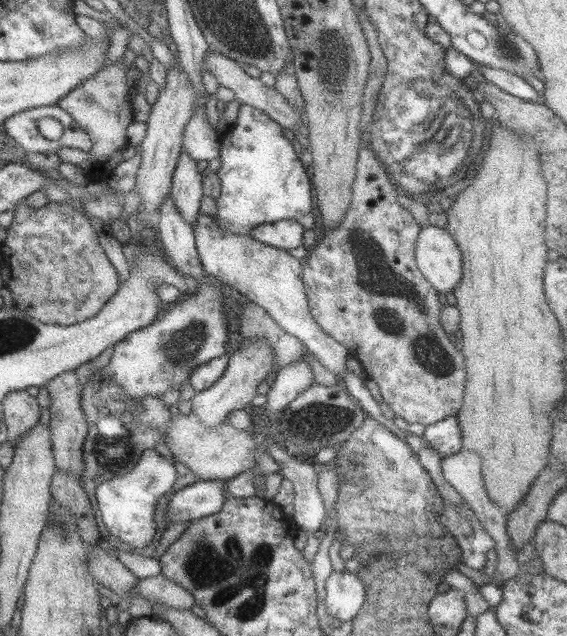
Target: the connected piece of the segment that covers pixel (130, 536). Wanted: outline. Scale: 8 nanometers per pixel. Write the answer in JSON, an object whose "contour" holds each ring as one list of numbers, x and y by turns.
{"contour":[[145,449,129,473,100,483,94,492,106,535,114,536,133,551,148,546,155,534,153,518,157,500,173,487,175,479,173,464,157,451]]}

